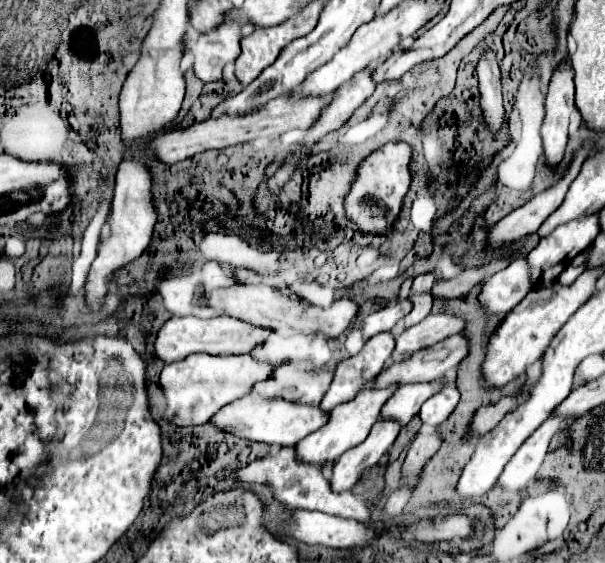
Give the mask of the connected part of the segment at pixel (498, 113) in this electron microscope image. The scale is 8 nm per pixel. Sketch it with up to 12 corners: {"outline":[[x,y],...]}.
{"outline":[[492,48],[476,72],[484,126],[494,136],[506,124],[502,74]]}

